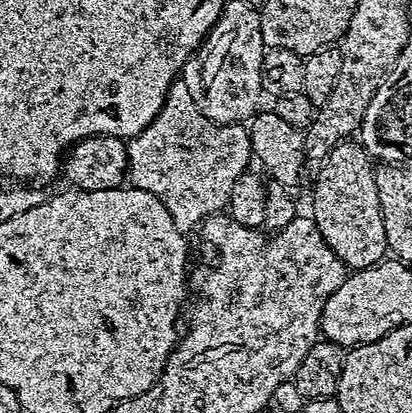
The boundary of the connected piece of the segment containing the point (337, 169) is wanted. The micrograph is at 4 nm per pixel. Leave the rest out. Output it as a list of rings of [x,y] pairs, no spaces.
[[[350,139],[336,145],[331,155],[323,163],[323,167],[316,173],[313,185],[313,222],[319,227],[319,235],[339,255],[339,259],[350,270],[356,271],[377,265],[386,260],[389,244],[387,231],[383,231],[383,211],[379,207],[379,187],[375,187],[375,161],[370,157],[364,145]]]

